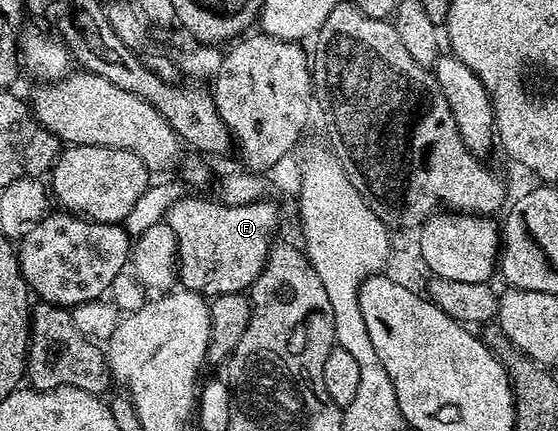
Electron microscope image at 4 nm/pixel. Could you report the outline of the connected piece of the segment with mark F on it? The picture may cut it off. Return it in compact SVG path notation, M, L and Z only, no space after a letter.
M184 194L167 208L165 221L176 235L178 283L204 298L246 293L272 250L271 231L279 224L279 208L267 198L252 204L224 204L199 195L203 194Z

